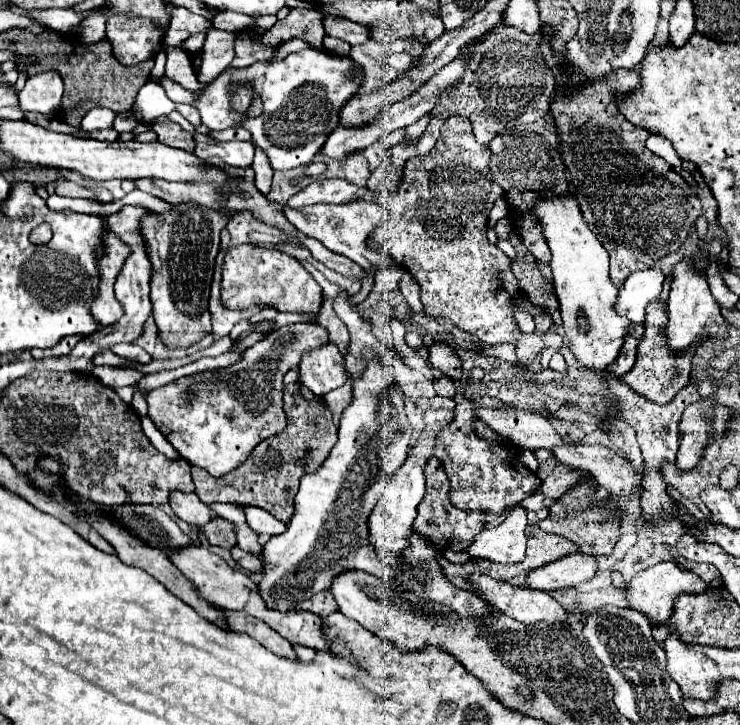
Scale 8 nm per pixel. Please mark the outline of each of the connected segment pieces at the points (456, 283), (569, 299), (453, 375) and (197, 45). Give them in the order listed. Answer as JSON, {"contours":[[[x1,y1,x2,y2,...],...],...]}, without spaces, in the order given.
{"contours":[[[454,116,444,122,436,146,428,154,416,156,404,166,404,182,398,194,390,198,384,208,384,212,390,214,390,228,394,230,394,238,390,238,390,258,410,272,420,284,420,302,424,304,424,310,432,316,448,318,454,326,478,336,480,340,500,344,522,338,514,320,516,306,524,308,532,316,546,314,544,308,532,306,528,300,520,298,518,280,510,270,510,258,486,238,490,208,502,194,504,190,490,174,490,150,476,142,468,118]],[[572,192,550,200,538,200,532,208,532,214,536,222,540,222,542,234,552,250,550,268,554,274,554,290,560,302,560,314,570,340,570,350,580,364,602,372,604,366,618,358,624,336,632,324,614,310,618,288,608,276,608,252,584,222]],[[432,342,428,348,428,360,436,370,440,370,444,376,448,376,454,384,460,384,462,362,450,344]],[[196,33,189,36,183,43,182,48,188,52,195,53,202,50,206,33]]]}

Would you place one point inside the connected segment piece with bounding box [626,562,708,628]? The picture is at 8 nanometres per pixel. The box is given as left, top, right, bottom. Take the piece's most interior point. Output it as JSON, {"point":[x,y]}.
{"point":[652,592]}

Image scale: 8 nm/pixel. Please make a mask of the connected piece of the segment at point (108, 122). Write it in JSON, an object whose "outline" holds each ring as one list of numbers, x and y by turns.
{"outline":[[92,108,82,120,82,130,92,132,92,130,102,130,102,128,112,128,114,118,116,118,116,114,112,110]]}

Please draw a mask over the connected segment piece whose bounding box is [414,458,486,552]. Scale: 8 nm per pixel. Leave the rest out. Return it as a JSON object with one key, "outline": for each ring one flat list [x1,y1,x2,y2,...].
{"outline":[[430,458,430,462,426,462,424,476,426,476,426,494,418,504,418,518,414,522,414,532,430,540,440,552,466,550,474,542,476,534,480,534,486,528,486,514,478,514,476,510,466,512,452,506,448,494,450,482,446,482,446,472,442,470,442,462,438,462,438,458]]}

